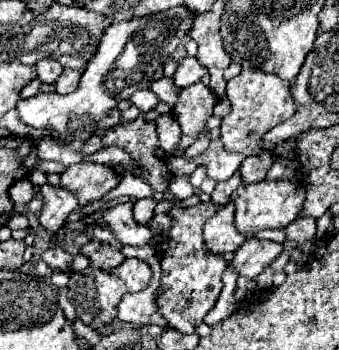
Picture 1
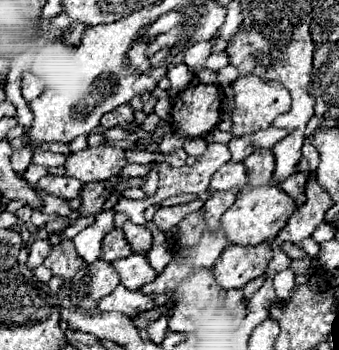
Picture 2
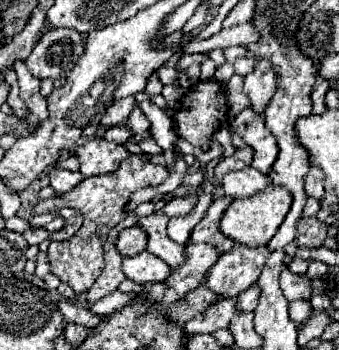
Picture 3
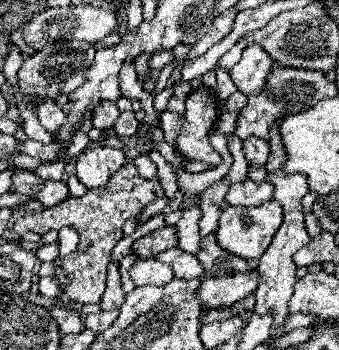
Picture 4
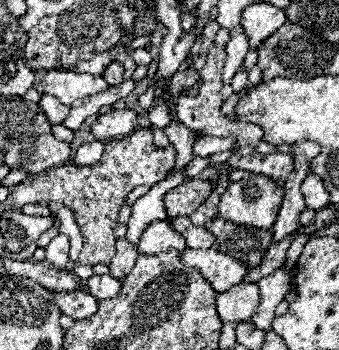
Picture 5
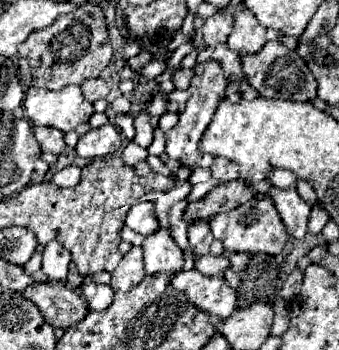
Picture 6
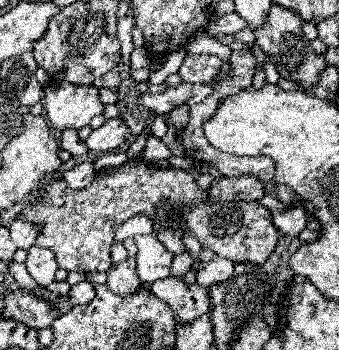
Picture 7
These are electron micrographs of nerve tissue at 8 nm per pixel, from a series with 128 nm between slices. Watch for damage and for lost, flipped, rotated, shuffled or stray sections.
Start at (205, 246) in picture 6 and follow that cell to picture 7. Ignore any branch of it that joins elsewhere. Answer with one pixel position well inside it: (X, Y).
(182, 263)

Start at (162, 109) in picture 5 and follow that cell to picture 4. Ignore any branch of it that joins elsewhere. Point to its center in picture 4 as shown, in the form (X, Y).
(166, 172)

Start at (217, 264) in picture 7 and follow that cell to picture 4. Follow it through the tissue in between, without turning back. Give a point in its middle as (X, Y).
(185, 266)

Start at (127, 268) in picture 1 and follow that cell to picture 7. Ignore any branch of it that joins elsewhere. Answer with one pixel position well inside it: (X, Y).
(154, 262)

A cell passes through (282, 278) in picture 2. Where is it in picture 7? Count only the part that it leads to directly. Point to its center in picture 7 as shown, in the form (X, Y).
(312, 328)

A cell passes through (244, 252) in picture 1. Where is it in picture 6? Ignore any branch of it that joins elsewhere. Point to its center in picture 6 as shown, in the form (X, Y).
(209, 293)

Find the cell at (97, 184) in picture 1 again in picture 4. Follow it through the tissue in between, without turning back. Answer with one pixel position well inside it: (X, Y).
(94, 167)

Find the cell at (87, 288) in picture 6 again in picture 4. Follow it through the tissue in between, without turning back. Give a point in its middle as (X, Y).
(96, 323)

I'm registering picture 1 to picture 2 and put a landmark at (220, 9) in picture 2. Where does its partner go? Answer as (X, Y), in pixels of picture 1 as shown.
(219, 7)

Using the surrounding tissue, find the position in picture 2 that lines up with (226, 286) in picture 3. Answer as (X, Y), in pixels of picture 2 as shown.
(220, 288)

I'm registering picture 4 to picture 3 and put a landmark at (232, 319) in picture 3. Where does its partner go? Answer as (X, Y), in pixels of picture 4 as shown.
(238, 325)

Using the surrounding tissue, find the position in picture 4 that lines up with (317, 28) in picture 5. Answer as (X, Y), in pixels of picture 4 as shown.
(306, 59)

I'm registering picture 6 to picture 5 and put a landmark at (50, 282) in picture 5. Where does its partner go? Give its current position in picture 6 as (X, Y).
(49, 293)

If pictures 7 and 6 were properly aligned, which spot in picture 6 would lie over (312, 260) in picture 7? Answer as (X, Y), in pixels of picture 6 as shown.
(325, 256)

